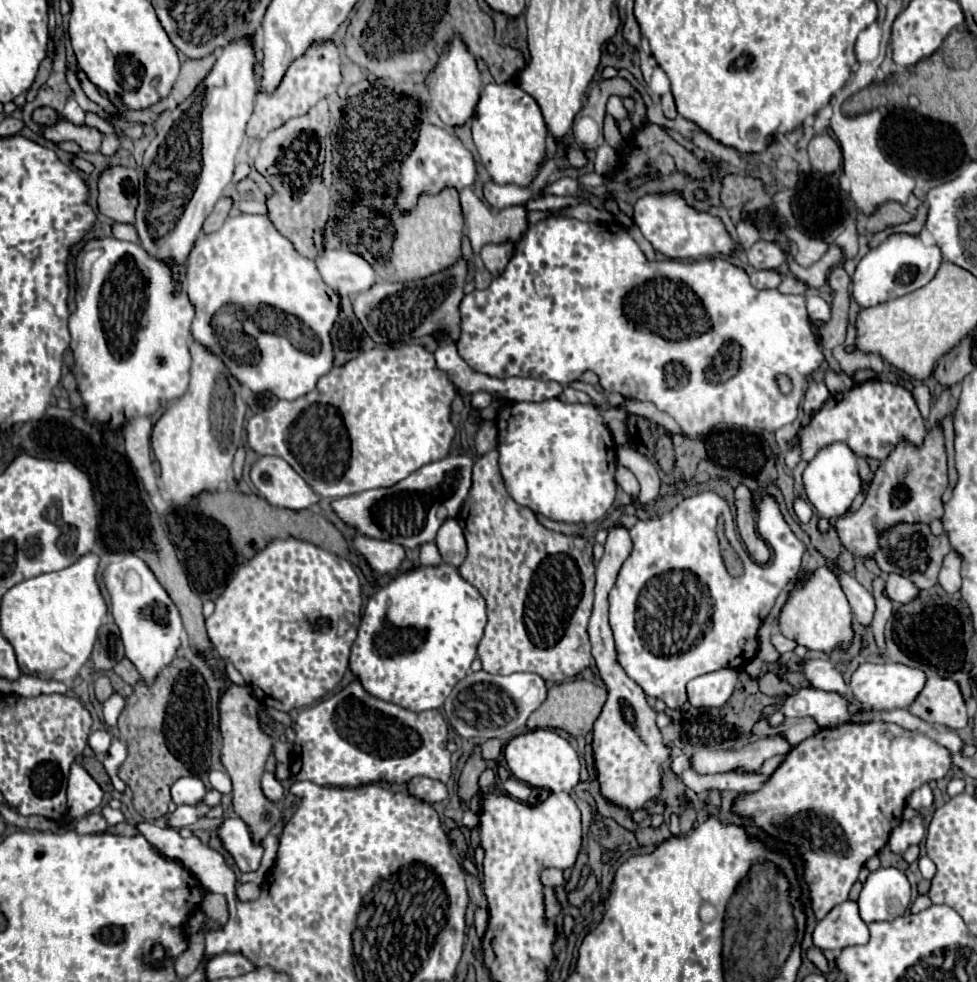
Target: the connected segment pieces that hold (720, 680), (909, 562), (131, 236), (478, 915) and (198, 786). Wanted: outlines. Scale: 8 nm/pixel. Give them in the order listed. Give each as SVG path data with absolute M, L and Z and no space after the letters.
M716 670L688 682L688 702L692 706L724 706L734 692L738 670Z
M900 524L880 536L880 550L874 554L874 560L880 566L880 570L884 570L886 574L896 572L896 574L908 578L920 590L926 590L938 582L938 572L940 572L942 560L944 560L946 552L950 552L950 550L952 550L952 546L950 546L946 534L934 536L930 532L928 524Z
M116 222L116 224L112 224L112 234L114 234L114 238L118 238L118 240L138 242L138 238L136 238L136 230L134 230L132 224L120 224L120 222Z
M476 908L474 910L474 928L476 928L476 934L482 938L484 932L486 932L486 926L488 926L488 912L484 908Z
M180 778L172 784L172 800L176 806L180 804L196 804L206 794L206 788L200 778Z

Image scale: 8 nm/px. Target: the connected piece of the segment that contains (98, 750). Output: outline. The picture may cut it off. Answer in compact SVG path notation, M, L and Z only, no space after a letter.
M96 730L88 736L88 746L94 750L96 756L104 756L106 750L110 748L110 740L112 740L112 736L108 730Z

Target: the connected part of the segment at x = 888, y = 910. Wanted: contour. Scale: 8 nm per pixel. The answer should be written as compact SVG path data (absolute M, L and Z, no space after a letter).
M878 868L862 884L858 898L860 918L870 924L902 916L910 906L910 882L896 868Z

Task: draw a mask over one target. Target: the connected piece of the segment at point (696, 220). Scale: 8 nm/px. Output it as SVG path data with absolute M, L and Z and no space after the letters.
M678 192L644 196L634 204L634 224L640 228L644 238L654 246L654 250L662 252L668 258L676 260L696 260L702 256L716 254L732 254L734 242L730 240L724 224L706 214L690 208Z

